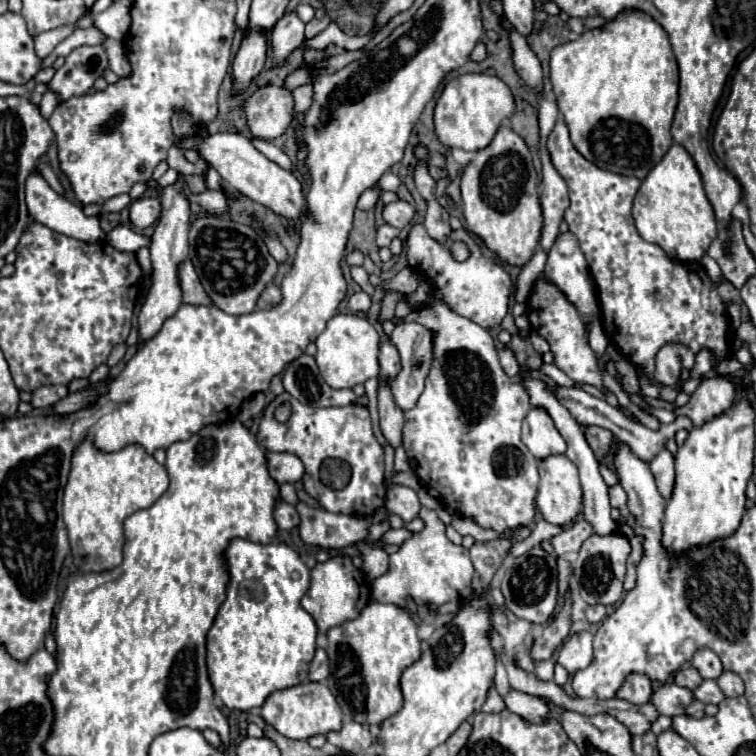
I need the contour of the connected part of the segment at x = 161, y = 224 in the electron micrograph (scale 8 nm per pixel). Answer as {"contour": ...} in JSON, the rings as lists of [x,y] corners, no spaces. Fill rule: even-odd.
{"contour":[[[179,175],[179,179],[173,185],[163,187],[163,193],[161,193],[163,213],[161,213],[161,219],[157,221],[157,227],[149,245],[151,261],[153,261],[151,289],[139,311],[139,337],[143,341],[149,339],[149,335],[153,335],[153,331],[157,331],[157,327],[161,327],[161,323],[169,315],[173,315],[177,307],[181,305],[181,289],[177,287],[177,263],[181,263],[181,259],[187,259],[187,233],[189,233],[189,215],[191,215],[189,199],[183,195],[185,185],[187,183],[183,175]]]}

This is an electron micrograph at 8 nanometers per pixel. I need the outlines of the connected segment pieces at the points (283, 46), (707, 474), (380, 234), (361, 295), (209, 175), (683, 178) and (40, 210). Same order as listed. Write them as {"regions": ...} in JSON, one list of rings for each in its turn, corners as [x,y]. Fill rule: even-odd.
{"regions":[[[[285,13],[275,27],[271,29],[271,51],[273,51],[273,67],[283,67],[287,57],[299,49],[305,41],[303,37],[305,23],[295,13]]],[[[747,397],[735,401],[727,413],[721,413],[721,415],[713,417],[711,421],[703,423],[701,427],[693,427],[689,431],[689,437],[685,439],[685,443],[679,447],[679,451],[675,455],[677,479],[675,479],[675,489],[673,489],[671,501],[667,503],[667,509],[665,509],[665,547],[669,547],[669,551],[681,551],[681,547],[693,547],[693,543],[709,543],[709,539],[721,539],[721,535],[731,535],[739,527],[741,515],[745,511],[745,487],[753,473],[753,453],[755,453],[755,409]]],[[[381,225],[377,229],[377,245],[379,247],[389,247],[389,243],[399,235],[399,229],[391,227],[391,225]]],[[[359,291],[359,293],[355,293],[355,295],[349,299],[349,309],[355,311],[355,313],[357,313],[357,311],[367,313],[369,307],[371,307],[371,297],[369,297],[365,291]]],[[[209,168],[206,172],[206,185],[211,190],[224,190],[224,182],[219,173],[213,169]]],[[[673,143],[665,157],[647,173],[635,195],[633,219],[639,235],[663,247],[671,259],[701,261],[711,241],[717,237],[717,221],[695,161],[685,147]]],[[[33,171],[27,181],[25,181],[25,197],[27,197],[27,207],[29,207],[29,215],[33,221],[43,223],[45,227],[87,241],[87,243],[97,243],[97,241],[105,241],[105,233],[99,227],[99,219],[97,217],[85,217],[83,209],[67,199],[63,199],[59,193],[55,193],[49,183],[43,179],[43,175],[39,175],[37,171]]]]}

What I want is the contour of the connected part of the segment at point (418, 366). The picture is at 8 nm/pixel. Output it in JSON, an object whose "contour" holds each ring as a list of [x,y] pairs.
{"contour":[[[409,321],[409,323],[399,323],[395,327],[395,331],[391,333],[391,343],[397,347],[399,357],[401,357],[401,371],[393,377],[391,383],[391,391],[395,397],[395,403],[407,411],[409,407],[413,407],[419,399],[419,395],[425,389],[425,377],[429,375],[429,369],[433,367],[433,331],[423,327],[417,321]]]}

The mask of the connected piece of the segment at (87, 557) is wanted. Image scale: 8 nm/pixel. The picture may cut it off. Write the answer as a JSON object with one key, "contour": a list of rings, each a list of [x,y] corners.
{"contour":[[[87,435],[73,451],[71,473],[63,497],[63,519],[77,571],[105,571],[117,567],[125,543],[125,517],[151,507],[167,487],[169,477],[165,467],[159,465],[141,445],[129,443],[119,451],[107,453],[95,447],[93,435]]]}

